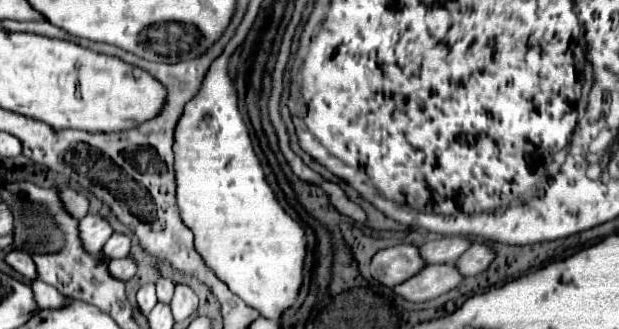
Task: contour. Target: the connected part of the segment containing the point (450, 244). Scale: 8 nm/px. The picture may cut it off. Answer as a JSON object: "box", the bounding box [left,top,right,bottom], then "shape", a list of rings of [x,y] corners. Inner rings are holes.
{"box":[420,237,470,265],"shape":[[[440,237],[430,243],[424,243],[420,247],[420,257],[426,261],[426,265],[454,263],[468,247],[470,243],[462,237]]]}

